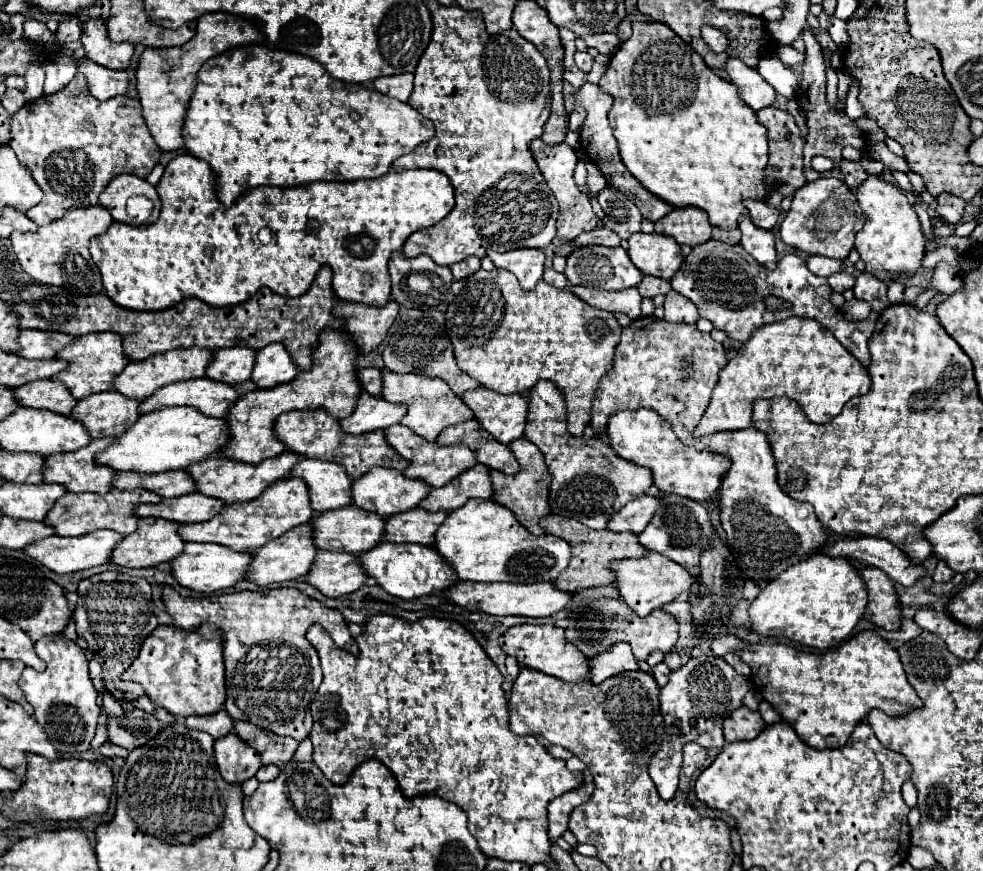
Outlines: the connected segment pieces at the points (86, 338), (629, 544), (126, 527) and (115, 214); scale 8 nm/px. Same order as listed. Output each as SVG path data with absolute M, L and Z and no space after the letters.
M84 334L82 338L76 338L72 344L62 348L56 358L66 360L68 368L58 372L52 380L62 382L72 398L86 398L96 392L106 392L112 388L112 380L124 370L126 354L122 354L122 338L116 334Z
M548 514L540 520L540 526L544 528L546 534L554 534L564 538L572 546L572 558L566 570L556 578L554 586L564 592L576 592L582 588L594 588L594 586L604 586L614 582L614 574L610 574L610 562L614 560L624 560L624 558L640 558L648 554L648 550L638 542L638 536L620 532L614 534L610 530L590 530L582 526L580 522L574 522L572 518L562 518L556 514Z
M112 488L108 494L100 496L100 494L92 494L92 492L84 492L84 494L64 494L62 498L58 498L58 502L52 506L52 510L46 514L44 524L54 528L54 534L58 536L82 536L94 530L114 530L122 536L130 534L136 530L138 526L138 518L134 516L134 508L138 504L154 504L160 498L154 492L148 490L130 490L130 492L122 492Z
M128 174L114 178L110 182L110 186L106 186L106 190L100 194L100 206L106 208L116 222L132 224L132 218L126 212L126 200L132 198L132 196L138 196L138 194L144 194L154 202L152 220L156 220L158 214L160 214L160 198L158 198L156 188L142 178L134 178L134 176L128 176Z

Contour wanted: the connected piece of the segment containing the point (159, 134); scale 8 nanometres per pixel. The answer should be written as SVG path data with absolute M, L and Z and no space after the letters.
M214 12L214 14L204 14L202 18L198 18L196 36L184 46L144 50L140 58L140 66L136 70L136 80L138 80L136 88L138 88L146 126L162 150L170 152L170 150L184 148L182 122L184 122L188 102L196 86L196 74L202 68L202 64L230 48L252 46L252 44L258 44L258 46L266 44L266 36L254 26L252 20L226 14L226 12Z

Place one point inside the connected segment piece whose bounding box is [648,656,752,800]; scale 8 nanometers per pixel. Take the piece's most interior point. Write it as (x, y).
(698, 696)

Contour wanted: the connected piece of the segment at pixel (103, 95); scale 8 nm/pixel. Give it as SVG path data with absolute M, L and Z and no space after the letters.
M92 60L80 62L78 72L82 72L90 82L90 94L98 100L110 100L114 96L124 96L128 90L128 76L124 70L106 70Z

